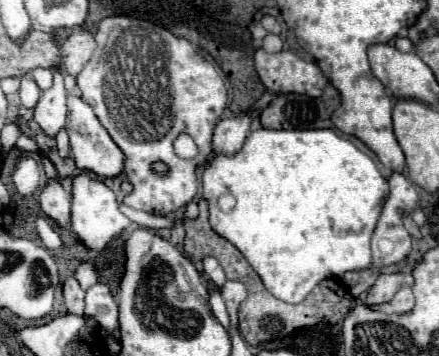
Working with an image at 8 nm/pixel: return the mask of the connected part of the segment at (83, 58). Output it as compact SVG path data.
M81 26L73 28L71 34L65 38L65 42L61 44L61 52L65 56L63 70L71 76L77 76L81 72L81 68L87 64L87 60L91 58L93 50L95 50L93 34L89 34Z

